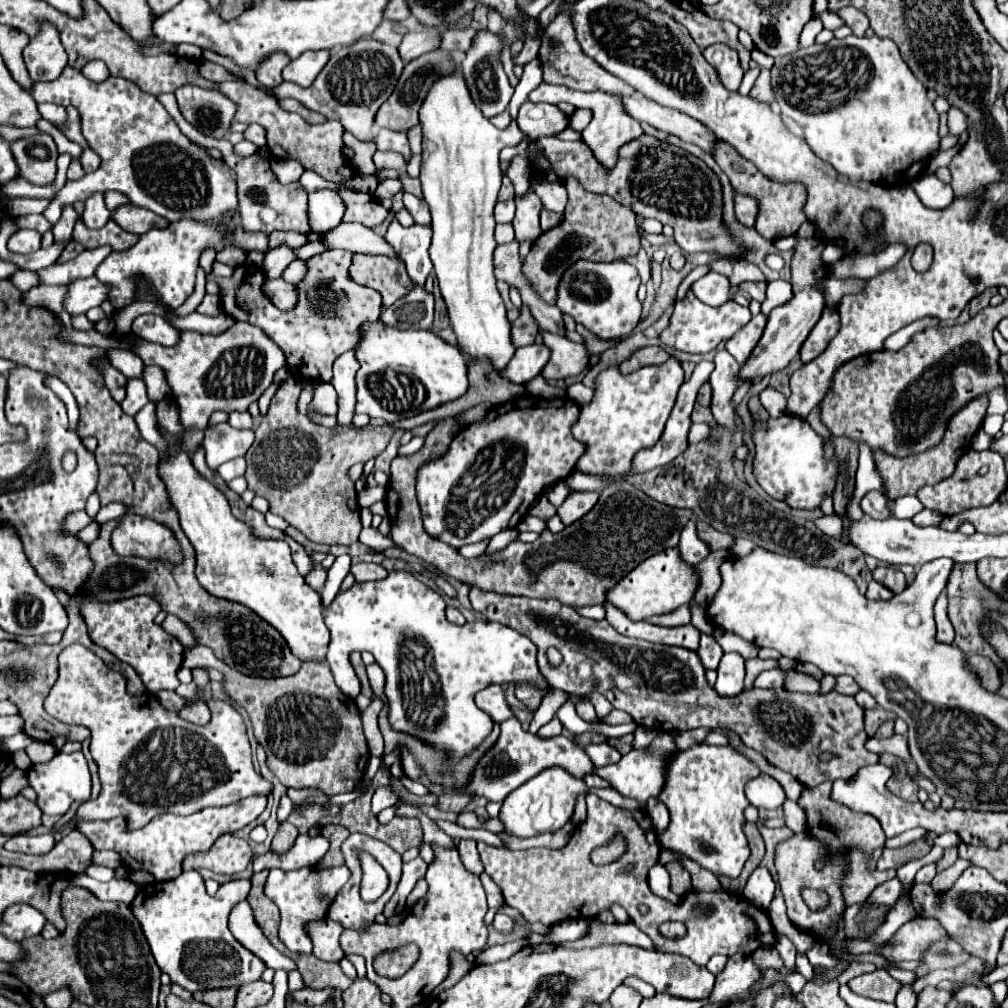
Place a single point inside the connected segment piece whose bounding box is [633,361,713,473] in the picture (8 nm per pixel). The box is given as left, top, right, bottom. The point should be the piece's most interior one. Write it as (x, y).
(674, 441)

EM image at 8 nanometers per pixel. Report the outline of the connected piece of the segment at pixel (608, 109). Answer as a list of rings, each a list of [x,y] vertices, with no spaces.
[[[541,83],[541,93],[531,93],[529,101],[533,103],[561,103],[567,101],[571,105],[575,105],[577,109],[585,107],[593,111],[593,121],[589,123],[589,127],[583,131],[583,141],[591,147],[591,151],[595,153],[595,157],[605,165],[605,167],[613,167],[617,163],[617,151],[623,143],[627,143],[629,139],[637,139],[639,135],[643,135],[643,129],[639,125],[637,119],[629,117],[623,109],[623,103],[617,95],[609,95],[609,93],[601,93],[601,91],[593,91],[593,93],[585,93],[585,91],[573,91],[569,87],[563,85],[549,85],[549,83]]]

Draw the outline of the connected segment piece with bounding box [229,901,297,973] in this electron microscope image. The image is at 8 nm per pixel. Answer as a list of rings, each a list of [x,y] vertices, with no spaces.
[[[247,901],[237,903],[229,915],[229,929],[231,933],[237,937],[237,941],[253,951],[253,955],[257,955],[267,967],[271,969],[283,969],[283,971],[295,971],[297,965],[293,959],[285,957],[283,953],[279,953],[269,939],[263,935],[263,931],[259,929],[259,925],[253,919],[253,911],[249,907]]]

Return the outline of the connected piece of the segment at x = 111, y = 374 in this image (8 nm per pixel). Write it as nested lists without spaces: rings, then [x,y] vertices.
[[[103,355],[99,359],[93,359],[91,365],[101,373],[103,381],[105,381],[105,387],[109,389],[111,397],[117,403],[121,403],[125,399],[125,383],[127,383],[127,377],[119,369],[115,369],[113,365],[109,365],[109,357],[107,355]]]

